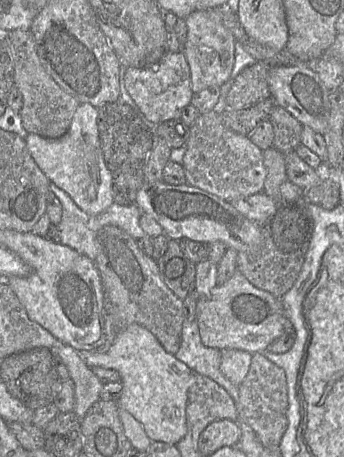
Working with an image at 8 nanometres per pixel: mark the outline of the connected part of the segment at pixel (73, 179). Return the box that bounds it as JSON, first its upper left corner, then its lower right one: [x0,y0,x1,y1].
[25,103,114,216]

